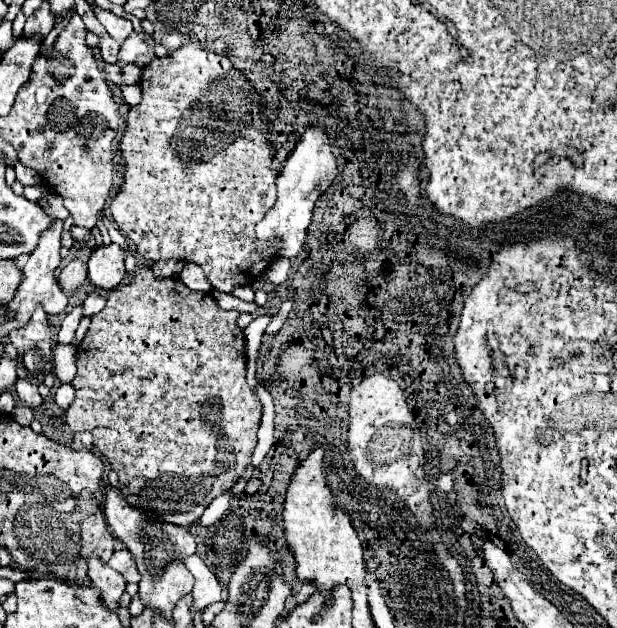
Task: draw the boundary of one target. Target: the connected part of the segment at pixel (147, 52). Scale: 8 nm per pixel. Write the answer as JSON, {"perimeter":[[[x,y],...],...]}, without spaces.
{"perimeter":[[[133,32],[133,36],[129,36],[119,50],[119,58],[117,58],[117,66],[123,70],[127,64],[135,64],[137,68],[145,68],[151,60],[155,58],[155,52],[145,44],[145,38],[137,32]]]}

